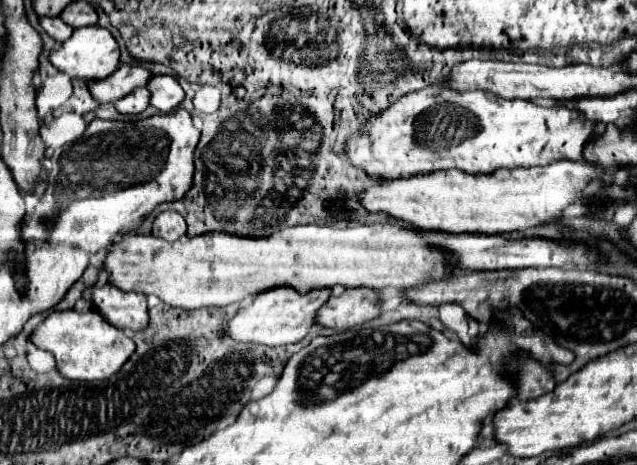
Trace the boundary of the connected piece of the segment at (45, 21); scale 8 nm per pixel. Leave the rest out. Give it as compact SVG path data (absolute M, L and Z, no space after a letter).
M41 16L39 24L43 26L43 30L55 40L55 42L65 42L69 38L69 34L73 32L71 26L67 26L61 18L49 18L49 16Z

